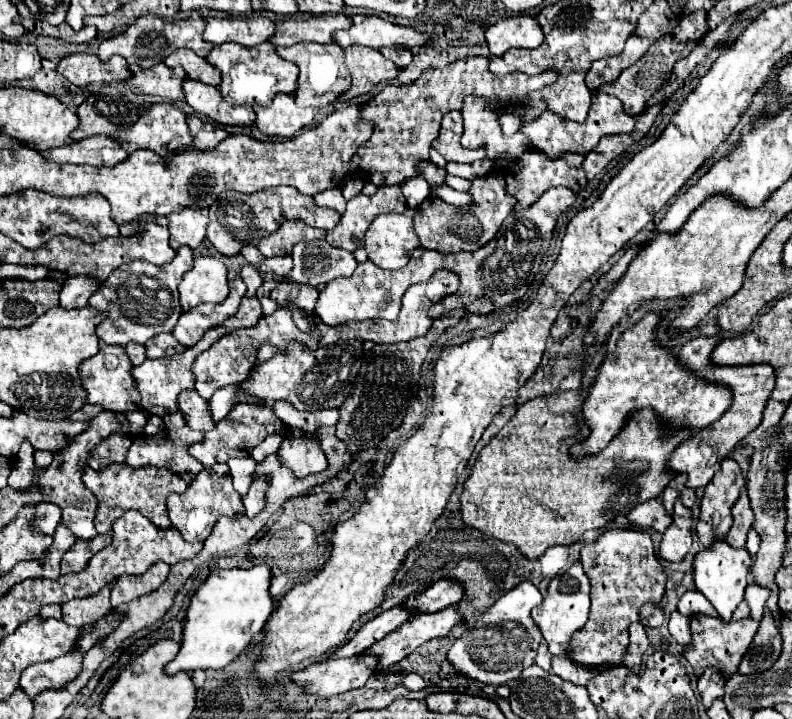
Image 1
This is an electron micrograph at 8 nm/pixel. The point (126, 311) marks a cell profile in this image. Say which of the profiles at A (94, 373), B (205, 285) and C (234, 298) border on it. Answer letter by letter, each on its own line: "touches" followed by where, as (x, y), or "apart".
A: touches (112, 344)
B: touches (180, 282)
C: touches (177, 321)

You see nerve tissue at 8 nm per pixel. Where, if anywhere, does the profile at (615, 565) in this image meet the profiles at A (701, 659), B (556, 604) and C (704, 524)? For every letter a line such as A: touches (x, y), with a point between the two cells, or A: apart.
A: apart
B: touches (589, 604)
C: apart

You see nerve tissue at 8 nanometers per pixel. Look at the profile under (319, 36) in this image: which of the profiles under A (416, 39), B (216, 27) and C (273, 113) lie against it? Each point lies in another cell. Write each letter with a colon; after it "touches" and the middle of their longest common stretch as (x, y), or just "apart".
A: touches (342, 29)
B: touches (274, 32)
C: apart

